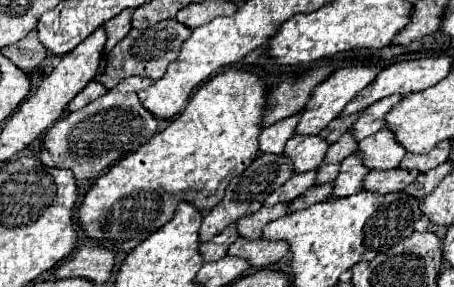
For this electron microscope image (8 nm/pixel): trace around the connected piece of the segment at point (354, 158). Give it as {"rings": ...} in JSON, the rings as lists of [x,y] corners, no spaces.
{"rings":[[[351,154],[341,162],[339,176],[333,180],[333,198],[345,198],[361,192],[361,182],[369,170],[361,164],[361,154]]]}

